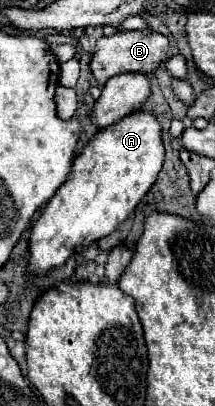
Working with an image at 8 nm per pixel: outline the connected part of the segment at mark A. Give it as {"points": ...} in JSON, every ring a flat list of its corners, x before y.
{"points":[[132,112,116,124,102,128,74,158,70,178,56,190,36,220,28,244,28,268,44,274,62,266,70,254,112,234,136,208,142,196,156,182,164,164,162,124,150,112]]}

